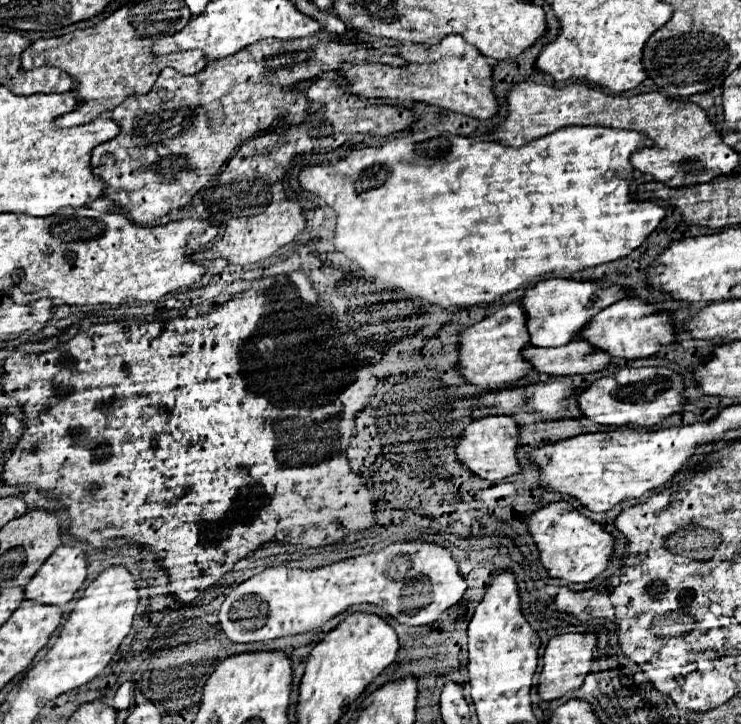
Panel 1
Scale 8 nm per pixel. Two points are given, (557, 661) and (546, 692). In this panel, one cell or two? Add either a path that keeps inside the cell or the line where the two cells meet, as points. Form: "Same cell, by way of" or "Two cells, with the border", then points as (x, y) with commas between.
Same cell, by way of (554, 688)

